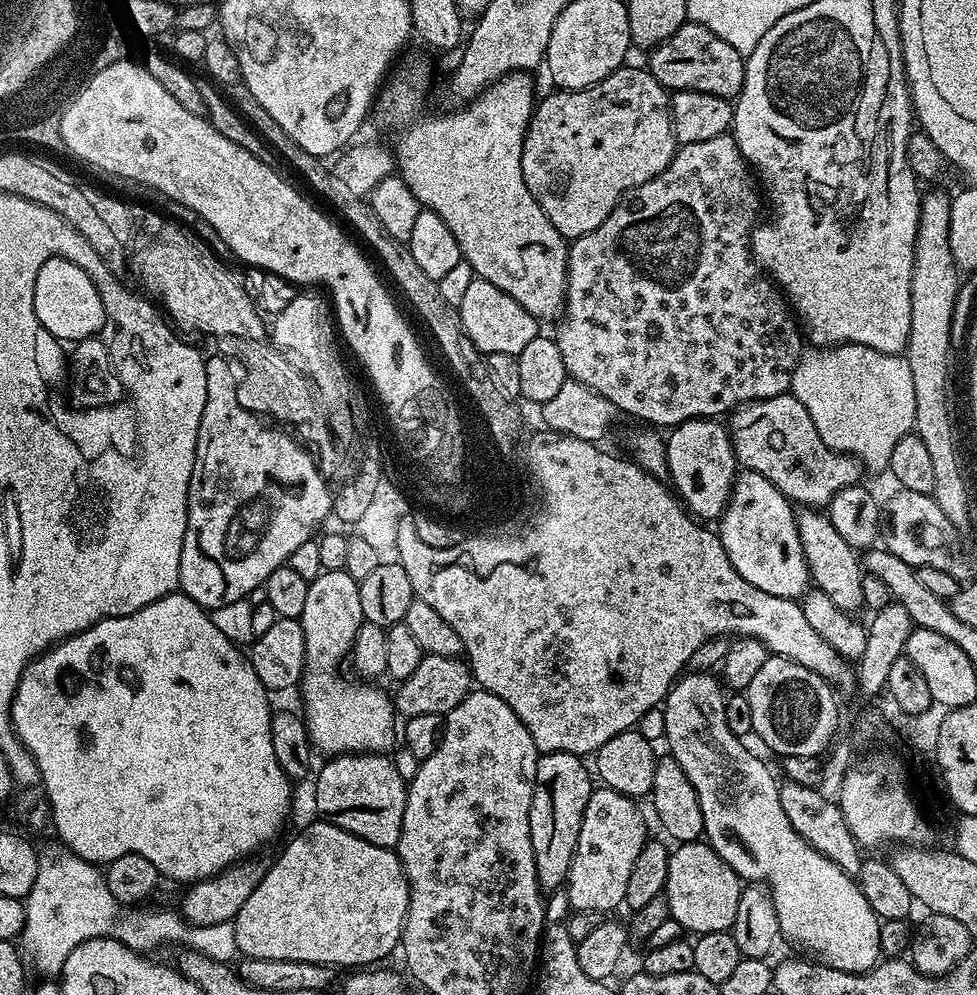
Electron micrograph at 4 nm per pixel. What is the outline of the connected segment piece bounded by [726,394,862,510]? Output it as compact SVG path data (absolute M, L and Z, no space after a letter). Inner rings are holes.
M785 394L741 404L727 417L726 427L737 465L774 482L793 505L820 510L832 501L838 490L861 483L860 461L844 452L835 452L818 438L818 430L814 430L806 406L802 406L796 396Z

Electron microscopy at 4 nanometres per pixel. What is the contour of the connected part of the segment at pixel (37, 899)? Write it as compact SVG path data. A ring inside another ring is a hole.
M58 842L41 847L38 852L38 878L34 878L34 886L30 886L30 894L24 900L24 930L22 933L22 952L27 963L32 964L41 972L41 977L56 978L61 975L63 963L69 957L70 952L80 943L88 939L98 939L108 937L120 940L128 948L139 954L152 954L155 948L160 948L163 944L184 944L185 949L199 952L206 958L214 958L219 964L228 964L228 948L234 945L234 934L232 925L229 922L218 922L212 926L198 926L190 924L179 911L163 912L160 908L139 907L137 910L124 910L122 905L110 894L108 877L97 865L84 860L78 854L74 854L70 849Z

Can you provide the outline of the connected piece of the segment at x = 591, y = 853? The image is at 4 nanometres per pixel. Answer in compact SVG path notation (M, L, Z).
M593 787L582 814L578 846L566 881L569 909L608 914L611 908L624 904L630 870L634 870L634 862L638 854L642 854L644 841L650 836L650 832L644 829L644 816L636 804L639 803L633 797L618 794L612 788Z

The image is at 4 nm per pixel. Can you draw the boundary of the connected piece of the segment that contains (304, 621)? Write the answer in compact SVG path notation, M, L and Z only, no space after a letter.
M343 570L321 572L318 578L309 583L306 590L306 606L299 621L305 635L305 664L303 676L298 683L298 691L300 690L300 696L304 699L302 715L304 725L308 728L308 740L313 749L317 753L325 752L323 755L328 758L349 754L387 753L398 740L398 713L394 707L393 697L389 693L387 696L382 689L375 688L372 685L375 683L361 682L359 679L347 680L346 677L340 676L340 667L349 659L354 638L361 624L365 623L360 585L357 580L350 578L350 574Z

